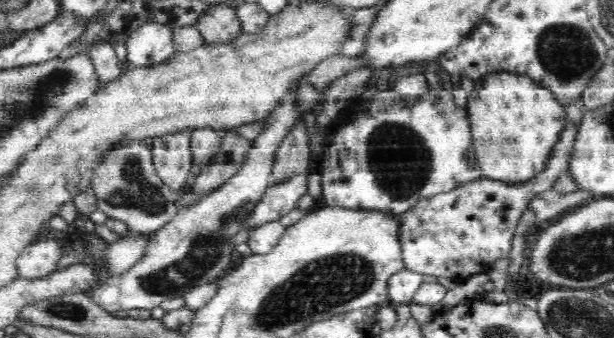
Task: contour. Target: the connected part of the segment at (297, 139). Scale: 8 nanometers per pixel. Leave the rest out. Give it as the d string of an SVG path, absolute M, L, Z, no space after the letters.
M302 120L288 130L274 153L270 184L281 183L287 177L308 171L310 163L309 134Z

